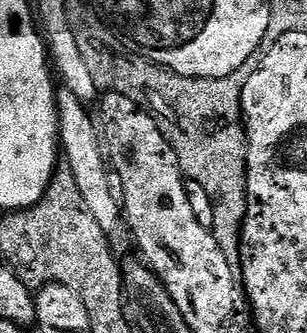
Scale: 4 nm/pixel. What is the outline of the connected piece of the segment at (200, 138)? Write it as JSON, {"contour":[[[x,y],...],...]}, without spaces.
{"contour":[[[78,31],[73,38],[76,57],[79,64],[87,68],[87,72],[95,84],[101,84],[108,91],[124,96],[132,95],[133,88],[143,86],[143,94],[152,104],[150,111],[160,119],[175,122],[180,130],[175,130],[166,137],[178,162],[180,174],[188,181],[194,181],[207,191],[211,202],[211,216],[209,219],[209,236],[222,255],[232,253],[233,246],[238,245],[242,237],[244,217],[247,215],[247,137],[246,127],[242,119],[242,90],[247,83],[247,74],[237,72],[227,78],[185,78],[175,75],[171,71],[164,71],[162,67],[148,62],[139,56],[131,58],[123,56],[119,60],[120,66],[113,60],[112,50],[103,42],[102,38],[91,33]]]}

